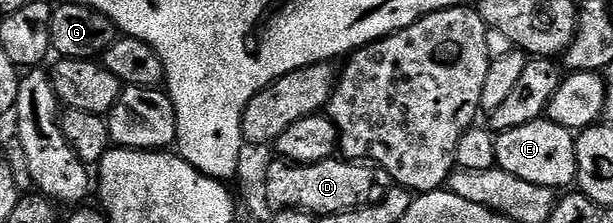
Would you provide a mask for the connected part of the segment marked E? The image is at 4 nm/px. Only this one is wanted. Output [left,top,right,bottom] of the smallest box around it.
[495,119,579,191]

